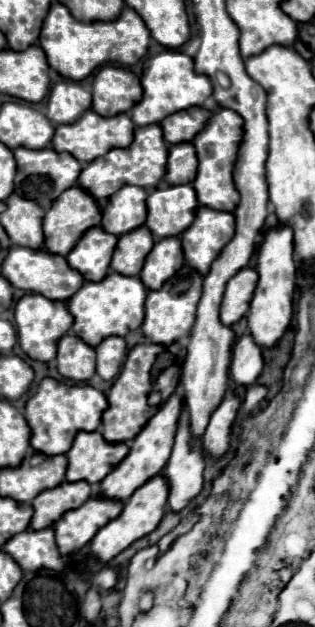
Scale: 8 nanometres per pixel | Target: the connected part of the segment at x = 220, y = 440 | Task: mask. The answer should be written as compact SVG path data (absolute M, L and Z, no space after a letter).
M227 392L223 402L219 404L219 408L211 416L211 422L203 434L201 446L213 458L221 458L229 450L231 428L233 428L233 422L237 418L239 404L241 404L241 400L233 392Z

